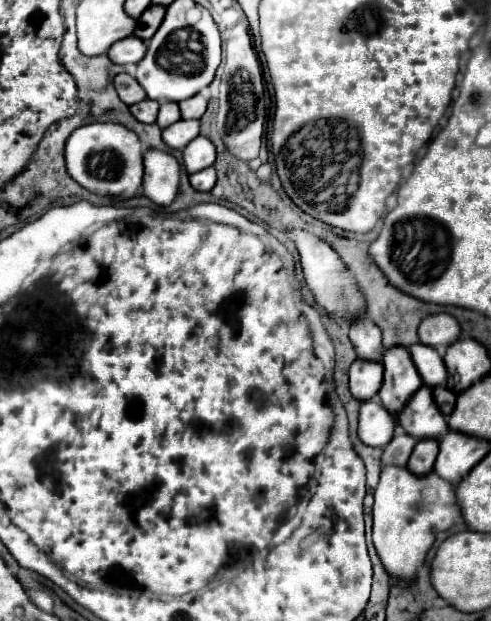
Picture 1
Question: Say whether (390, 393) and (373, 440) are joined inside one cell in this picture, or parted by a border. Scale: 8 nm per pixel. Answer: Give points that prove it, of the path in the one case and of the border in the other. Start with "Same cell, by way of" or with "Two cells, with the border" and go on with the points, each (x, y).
Two cells, with the border (378, 394), (381, 403), (383, 404), (383, 407), (394, 418), (397, 419)

